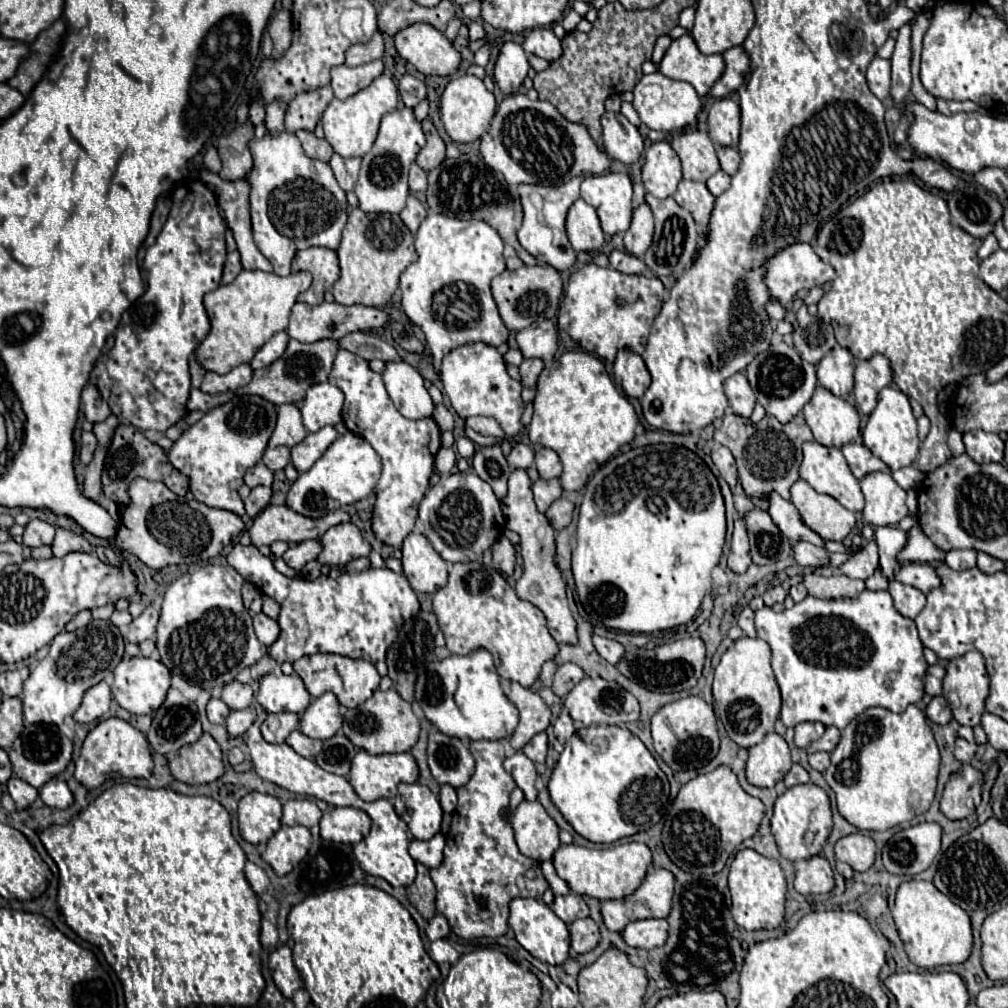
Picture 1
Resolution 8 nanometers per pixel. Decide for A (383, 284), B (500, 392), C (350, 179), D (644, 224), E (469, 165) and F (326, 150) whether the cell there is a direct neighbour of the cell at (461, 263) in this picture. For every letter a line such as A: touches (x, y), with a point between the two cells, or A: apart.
A: touches (409, 264)
B: touches (462, 345)
C: apart
D: apart
E: touches (473, 219)
F: apart

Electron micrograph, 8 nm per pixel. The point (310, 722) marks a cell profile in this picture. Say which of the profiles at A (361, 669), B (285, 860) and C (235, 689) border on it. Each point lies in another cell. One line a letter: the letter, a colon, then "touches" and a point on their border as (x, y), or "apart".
A: touches (334, 694)
B: apart
C: apart

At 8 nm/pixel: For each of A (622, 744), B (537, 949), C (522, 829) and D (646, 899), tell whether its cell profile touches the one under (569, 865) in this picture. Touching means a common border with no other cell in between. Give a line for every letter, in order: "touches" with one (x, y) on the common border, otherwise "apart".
A: touches (614, 843)
B: apart
C: touches (554, 851)
D: touches (632, 891)

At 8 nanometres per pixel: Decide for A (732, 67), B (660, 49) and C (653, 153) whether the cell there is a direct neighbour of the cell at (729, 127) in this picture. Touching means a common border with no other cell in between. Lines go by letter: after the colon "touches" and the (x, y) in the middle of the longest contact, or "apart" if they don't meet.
A: touches (722, 97)
B: apart
C: apart

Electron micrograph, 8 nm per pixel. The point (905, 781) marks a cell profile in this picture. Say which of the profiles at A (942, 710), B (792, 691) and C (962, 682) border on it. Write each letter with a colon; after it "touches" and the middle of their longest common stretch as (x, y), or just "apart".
A: touches (925, 714)
B: touches (881, 707)
C: apart

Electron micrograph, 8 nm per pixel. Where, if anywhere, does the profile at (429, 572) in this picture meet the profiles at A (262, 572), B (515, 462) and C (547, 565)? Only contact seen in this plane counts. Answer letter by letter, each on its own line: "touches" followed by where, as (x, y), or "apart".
A: touches (409, 584)
B: apart
C: apart

